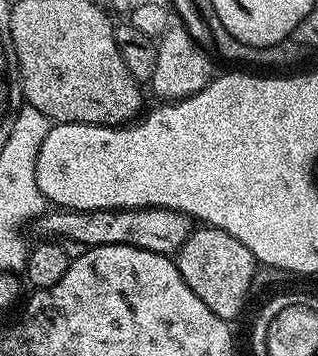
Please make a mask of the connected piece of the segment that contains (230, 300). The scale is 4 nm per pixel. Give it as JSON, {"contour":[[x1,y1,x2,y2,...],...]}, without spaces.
{"contour":[[208,226,190,232,183,246,175,253,175,263,179,274,183,274,183,282,195,290,199,302,203,302,211,314,226,322,233,322,244,310,245,299,249,300,251,296,249,287,252,285,252,275,259,265,251,250,247,250,237,236]]}

